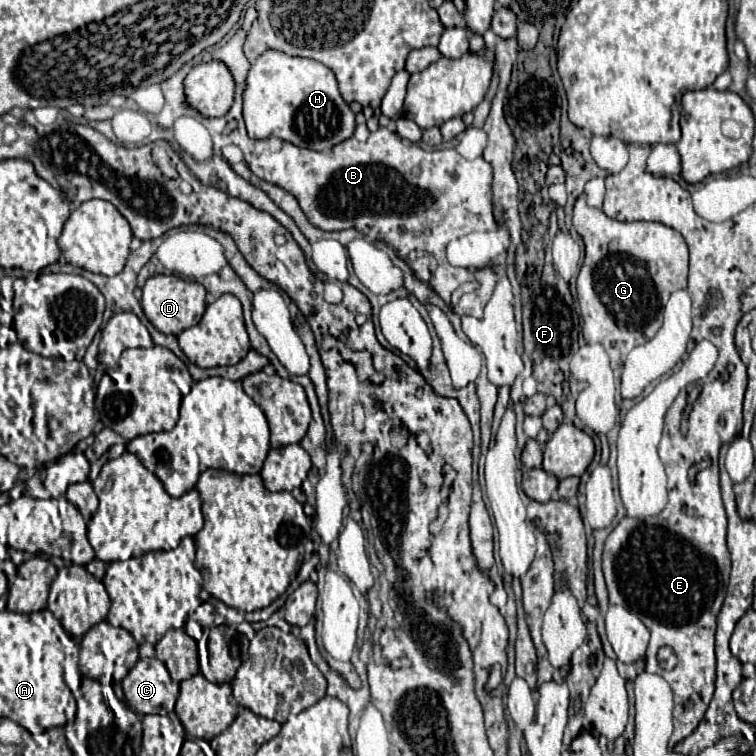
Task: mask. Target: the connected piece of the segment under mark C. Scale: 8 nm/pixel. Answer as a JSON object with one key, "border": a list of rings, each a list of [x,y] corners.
{"border":[[[140,658],[136,666],[122,680],[122,690],[126,704],[136,714],[170,714],[174,710],[176,698],[179,696],[180,684],[174,682],[166,670],[166,666],[158,658]]]}

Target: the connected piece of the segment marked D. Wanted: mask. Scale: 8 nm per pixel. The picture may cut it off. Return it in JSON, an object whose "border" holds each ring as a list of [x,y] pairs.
{"border":[[[150,276],[142,288],[142,310],[146,318],[154,324],[162,334],[178,336],[186,328],[192,328],[200,322],[206,310],[206,290],[198,282],[188,282],[178,276]]]}

